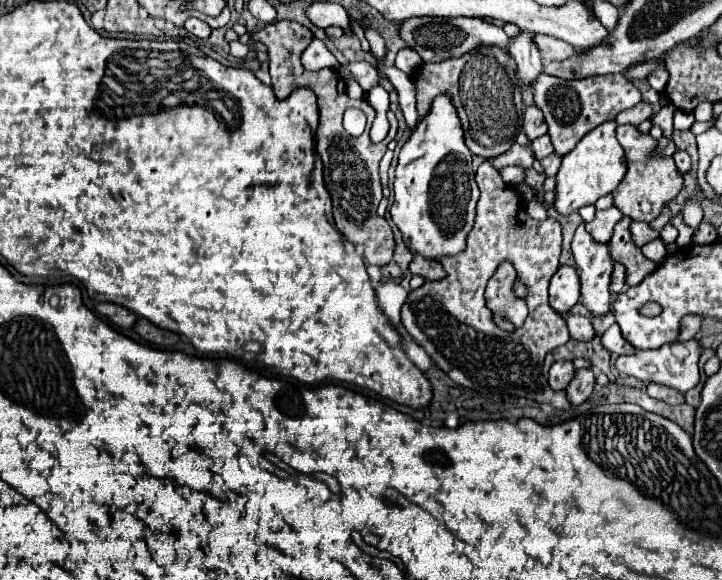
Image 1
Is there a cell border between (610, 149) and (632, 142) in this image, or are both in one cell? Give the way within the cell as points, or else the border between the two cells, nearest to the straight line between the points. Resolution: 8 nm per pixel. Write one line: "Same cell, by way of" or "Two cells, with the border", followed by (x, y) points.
Two cells, with the border (611, 193), (622, 182), (622, 179), (625, 177), (627, 171), (625, 152), (621, 144), (619, 144), (619, 141), (616, 137), (616, 129), (618, 126)

